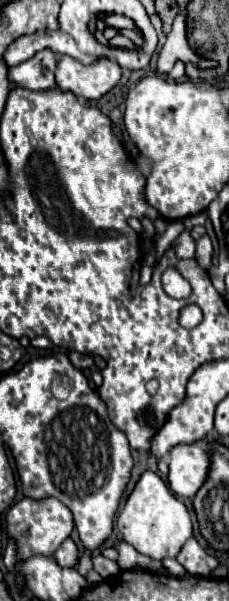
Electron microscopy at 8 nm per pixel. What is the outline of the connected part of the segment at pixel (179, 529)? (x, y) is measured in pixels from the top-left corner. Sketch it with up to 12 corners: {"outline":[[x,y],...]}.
{"outline":[[144,472],[118,514],[124,542],[152,560],[192,536],[188,508]]}

